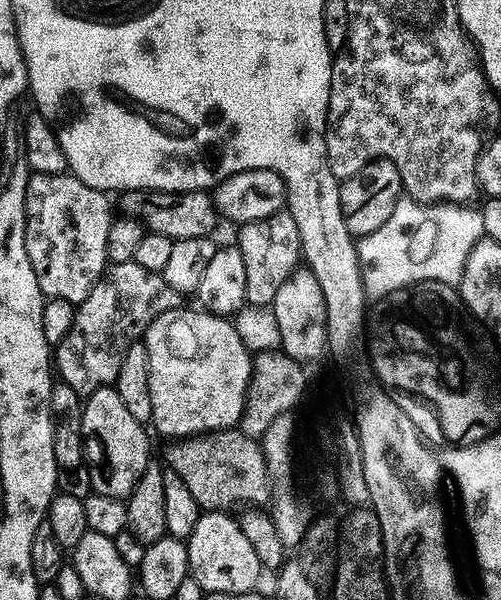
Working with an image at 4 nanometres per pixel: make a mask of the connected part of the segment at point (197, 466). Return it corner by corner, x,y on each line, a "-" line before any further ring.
239,429
205,431
169,443
172,444
168,447
167,466
178,473
178,477
182,477
182,485
190,489
190,497
194,497
194,501
204,511
232,509
228,507
235,503
264,505
264,502
269,502
270,476
263,448
257,440
243,435

